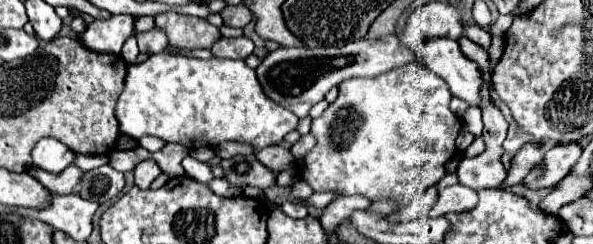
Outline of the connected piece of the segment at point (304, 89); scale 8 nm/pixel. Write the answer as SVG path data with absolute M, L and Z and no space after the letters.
M387 35L381 39L359 39L347 43L345 47L281 47L263 59L263 63L257 67L257 79L267 97L303 119L309 115L309 109L341 81L351 77L375 77L419 59L421 57L415 51L409 51L409 47L399 43L397 35Z

